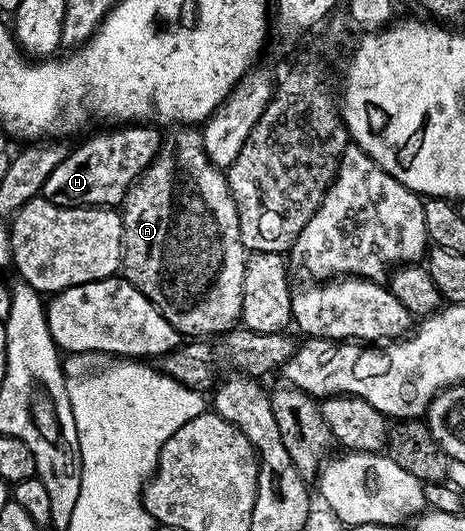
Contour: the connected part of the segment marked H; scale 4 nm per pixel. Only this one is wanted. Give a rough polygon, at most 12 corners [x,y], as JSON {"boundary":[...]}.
{"boundary":[[146,122],[71,147],[40,195],[117,209],[164,136]]}

